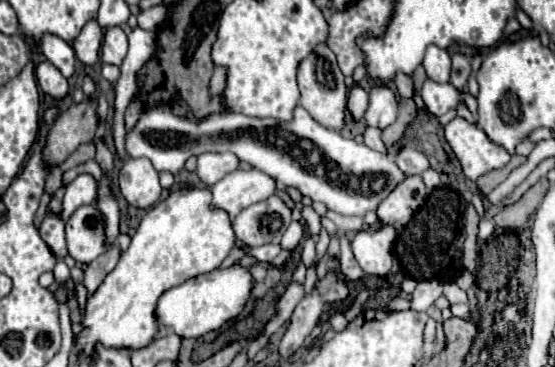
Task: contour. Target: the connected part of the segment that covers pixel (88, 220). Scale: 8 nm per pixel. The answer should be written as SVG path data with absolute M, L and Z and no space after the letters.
M95 204L77 208L65 224L65 234L69 256L81 264L91 264L97 256L111 250L105 244L105 218Z

